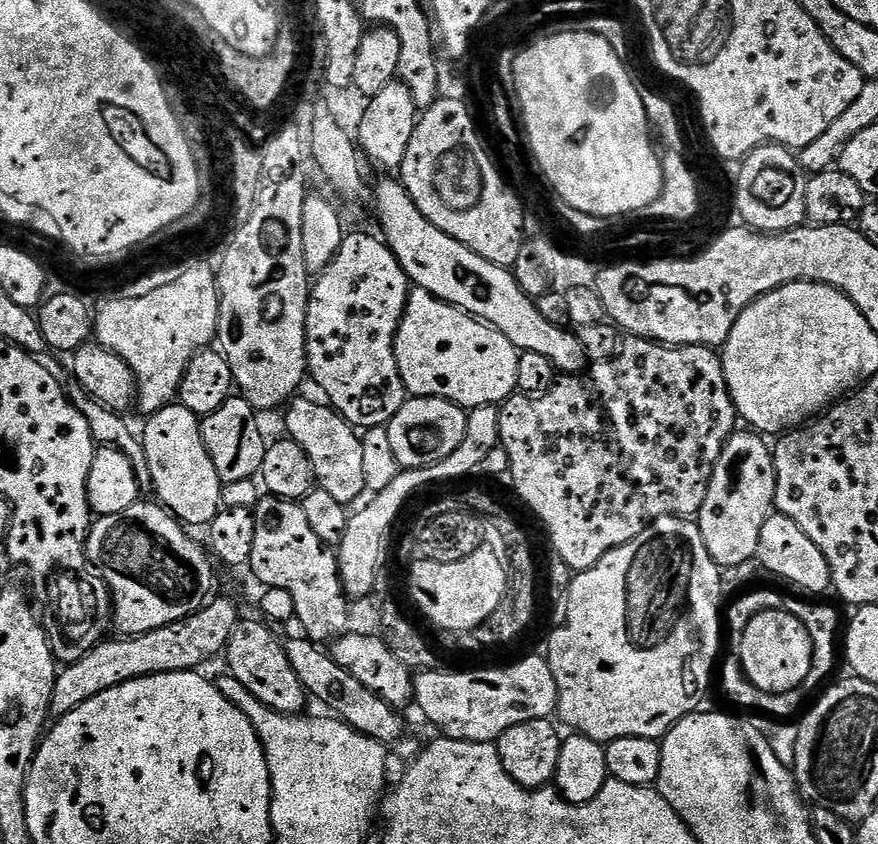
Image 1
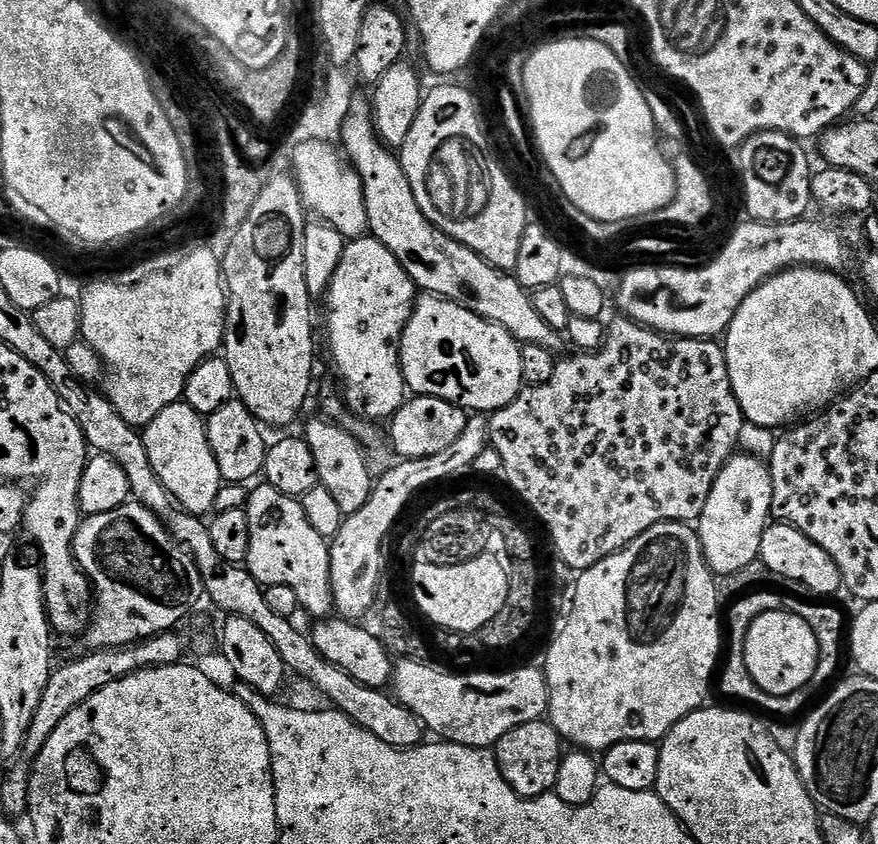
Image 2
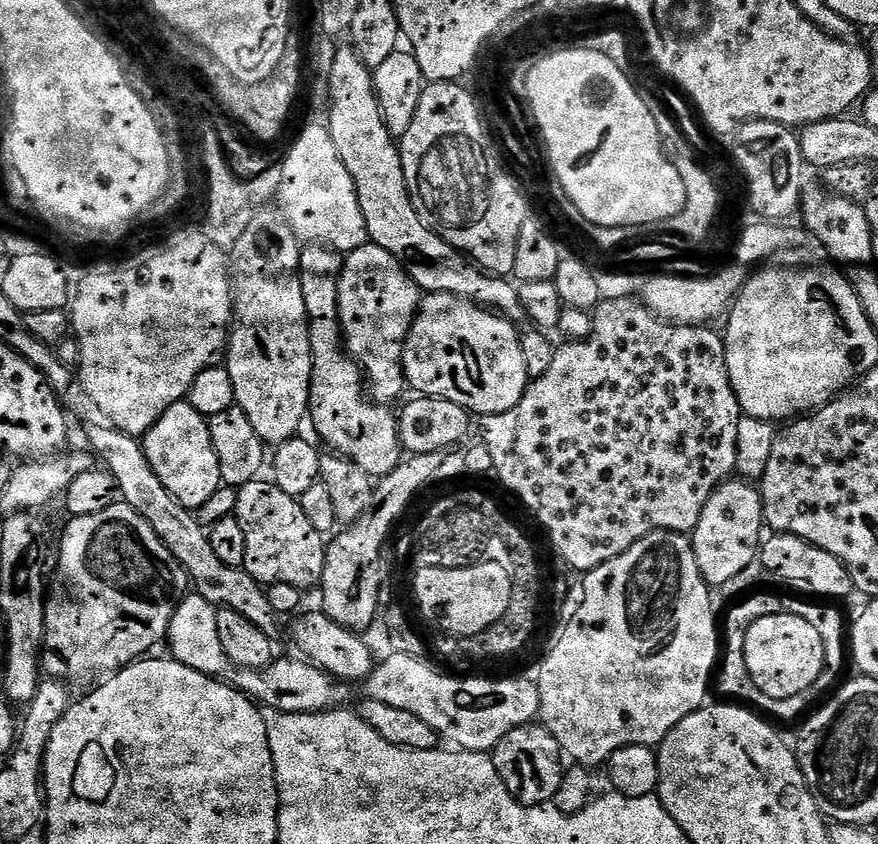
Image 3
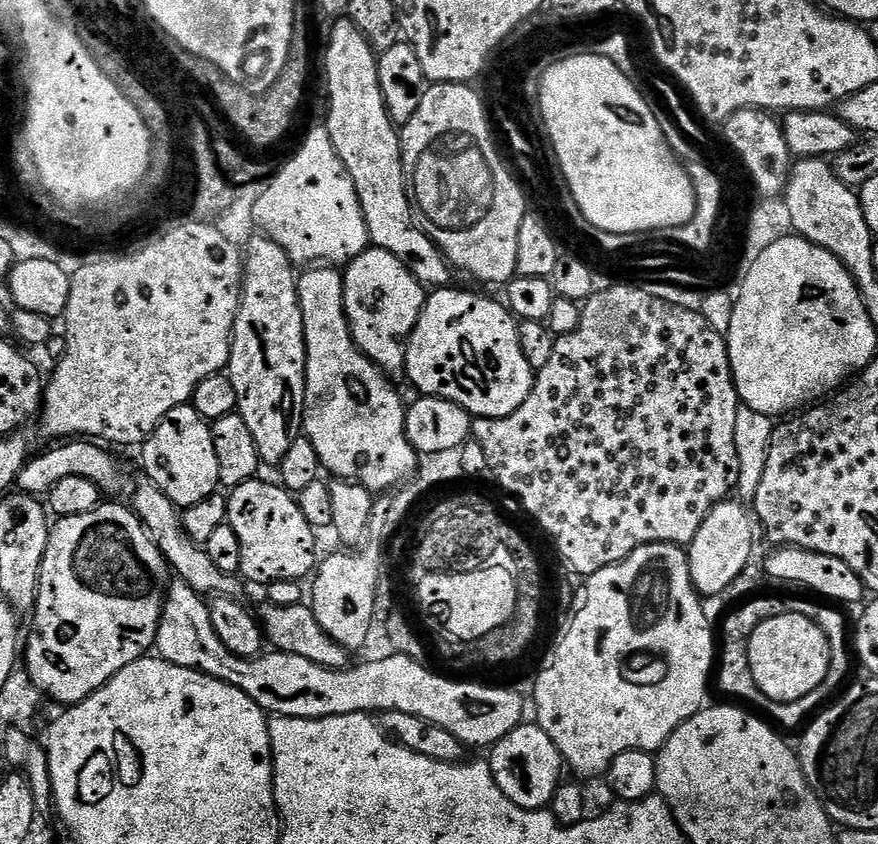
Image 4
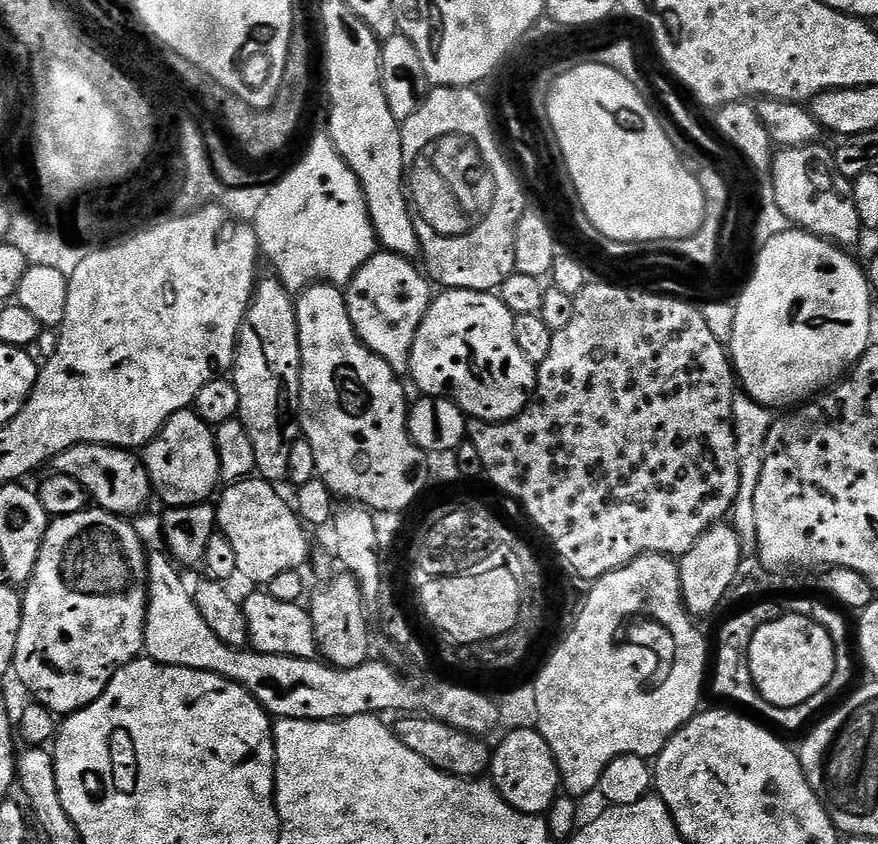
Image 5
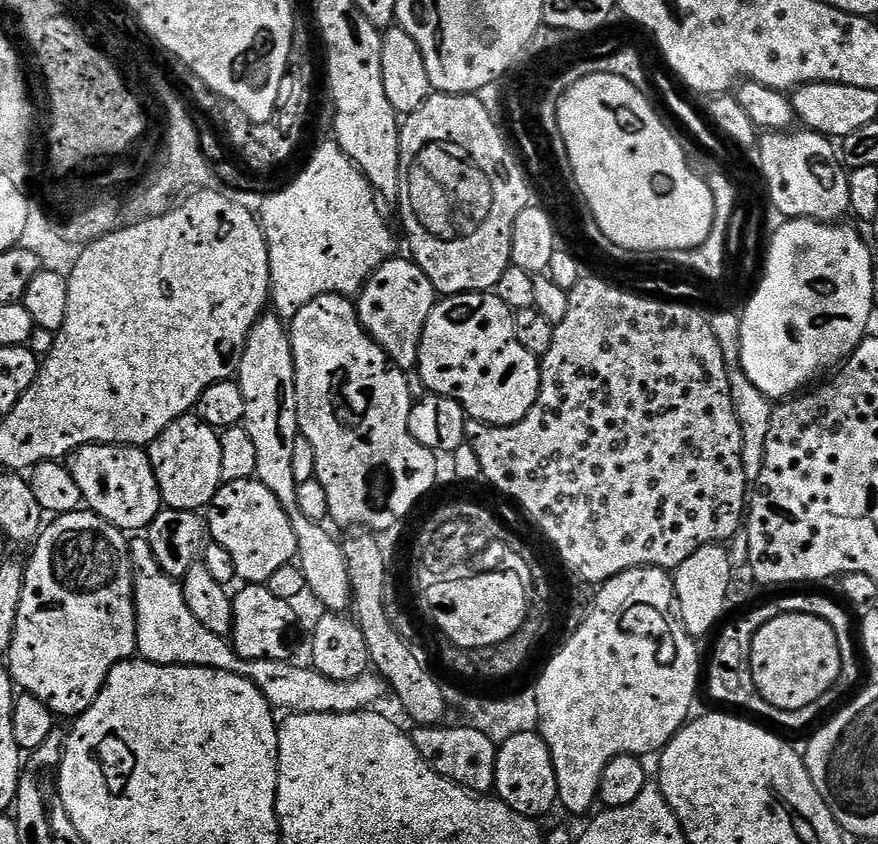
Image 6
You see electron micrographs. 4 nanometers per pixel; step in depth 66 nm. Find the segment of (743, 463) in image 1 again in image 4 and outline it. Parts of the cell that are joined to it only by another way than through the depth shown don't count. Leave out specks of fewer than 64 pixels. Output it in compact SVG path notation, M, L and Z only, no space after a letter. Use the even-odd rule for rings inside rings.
M732 498L714 506L706 522L702 522L702 530L698 530L698 534L694 534L692 543L687 545L690 578L701 597L715 598L722 594L726 586L730 585L730 582L734 581L734 578L741 574L743 568L753 559L752 524L754 528L754 520L749 509L747 512L743 507L747 508L743 503Z

